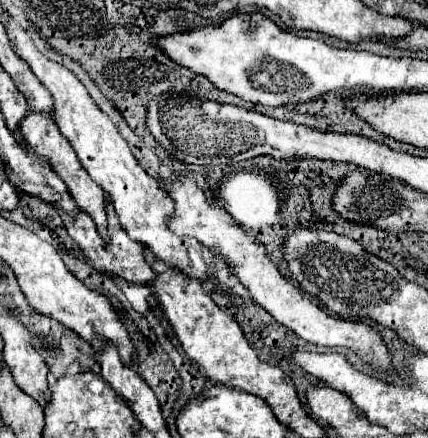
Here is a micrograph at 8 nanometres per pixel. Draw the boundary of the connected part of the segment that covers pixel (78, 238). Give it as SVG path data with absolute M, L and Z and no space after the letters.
M107 201L109 237L111 237L111 243L109 243L109 245L101 239L101 235L97 233L95 225L93 225L93 219L91 219L87 213L79 211L77 217L73 219L73 217L61 213L61 209L57 209L57 211L59 211L59 215L61 215L63 223L65 223L67 233L69 233L69 235L73 237L73 241L81 247L81 251L83 251L87 263L89 263L95 271L99 271L99 273L103 273L103 275L119 277L119 279L123 279L123 281L127 281L127 283L133 283L133 285L147 285L147 283L151 283L151 281L155 279L155 271L147 265L147 261L145 261L145 257L143 257L145 245L139 243L139 241L129 239L129 235L121 229L121 223L119 223L117 215L115 215L115 211L113 211L113 205L109 205L109 201Z

